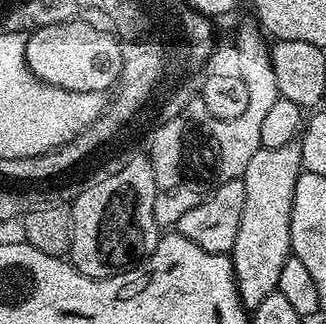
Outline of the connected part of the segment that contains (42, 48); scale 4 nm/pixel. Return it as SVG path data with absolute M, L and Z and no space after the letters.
M86 22L54 23L50 27L33 29L26 37L26 63L28 70L48 85L62 87L66 91L82 91L83 93L105 94L115 86L122 69L122 51L119 40L111 33L95 30Z

